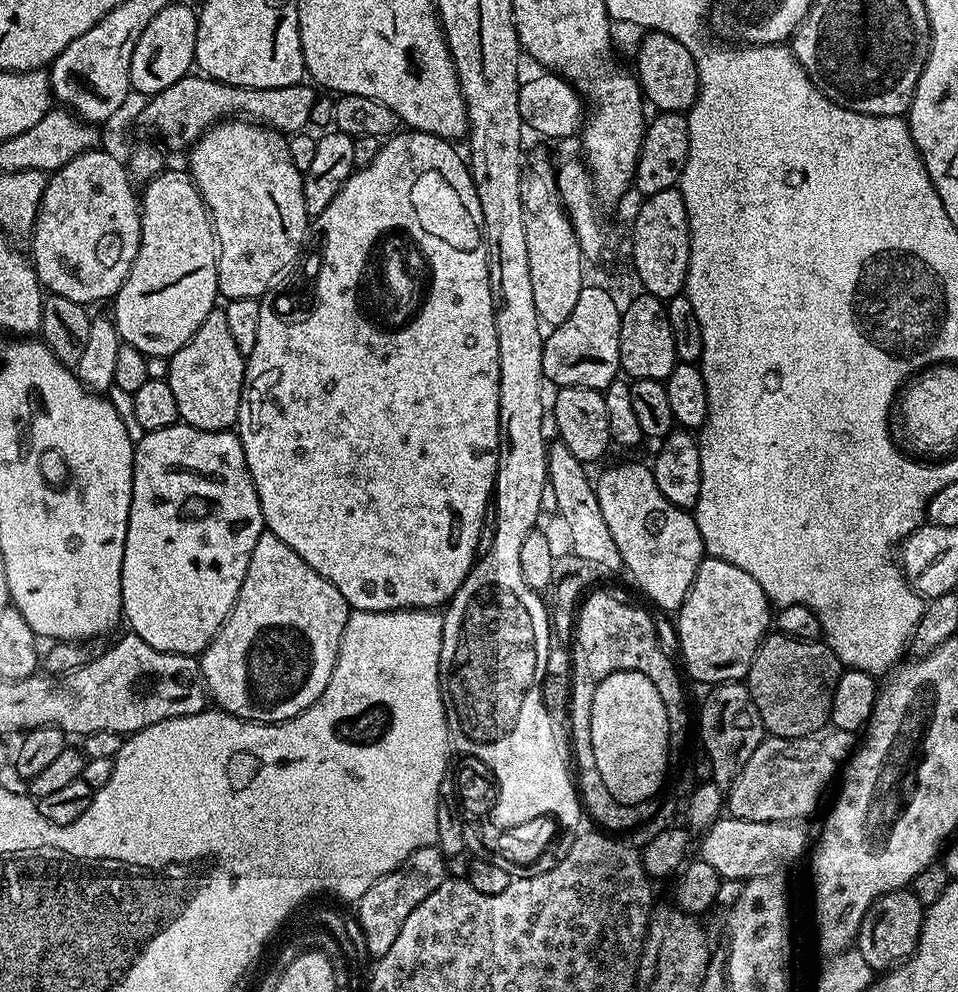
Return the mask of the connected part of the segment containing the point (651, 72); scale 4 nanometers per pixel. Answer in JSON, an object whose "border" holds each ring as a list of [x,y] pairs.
{"border":[[[648,30],[640,40],[640,49],[636,52],[634,75],[640,81],[640,90],[645,101],[660,112],[687,113],[695,102],[700,89],[700,75],[696,69],[696,58],[687,46],[678,42],[665,32]]]}

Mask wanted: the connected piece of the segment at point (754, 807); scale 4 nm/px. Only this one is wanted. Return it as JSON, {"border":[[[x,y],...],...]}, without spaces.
{"border":[[[769,735],[750,754],[746,770],[735,781],[726,796],[726,808],[739,820],[750,822],[804,822],[816,812],[824,791],[838,776],[836,760],[816,738],[787,740]]]}

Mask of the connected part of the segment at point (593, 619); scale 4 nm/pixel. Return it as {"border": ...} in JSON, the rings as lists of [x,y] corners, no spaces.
{"border":[[[592,590],[583,597],[584,605],[581,603],[578,608],[578,615],[574,621],[574,648],[580,651],[580,660],[584,668],[593,678],[608,676],[611,672],[637,672],[646,674],[658,694],[662,694],[662,702],[666,706],[668,715],[668,727],[670,735],[668,738],[669,749],[676,750],[684,744],[684,735],[688,732],[688,716],[684,713],[684,688],[680,685],[680,676],[672,665],[672,660],[660,649],[660,640],[656,637],[656,624],[652,616],[644,608],[636,604],[627,604],[616,596],[607,596],[604,592]]]}

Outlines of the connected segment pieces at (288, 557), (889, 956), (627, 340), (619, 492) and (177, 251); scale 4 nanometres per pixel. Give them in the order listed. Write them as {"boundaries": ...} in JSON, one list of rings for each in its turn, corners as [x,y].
{"boundaries":[[[[267,530],[261,532],[254,542],[250,566],[246,566],[246,578],[226,622],[198,657],[204,686],[214,704],[216,700],[215,707],[256,724],[277,724],[309,708],[322,690],[326,690],[326,682],[330,682],[349,615],[346,598],[342,598],[322,574],[302,562],[282,538]]],[[[911,890],[888,892],[872,904],[862,920],[854,948],[862,954],[862,958],[866,958],[866,962],[870,962],[873,973],[883,974],[903,964],[911,956],[918,946],[925,911],[926,905],[918,902]]],[[[639,294],[627,305],[623,305],[621,314],[620,314],[620,367],[626,373],[629,372],[629,377],[633,379],[641,380],[642,378],[654,378],[655,380],[665,381],[670,374],[670,370],[676,365],[676,351],[674,350],[674,334],[670,334],[670,318],[668,317],[668,309],[666,307],[665,301],[658,299],[656,296],[650,296],[647,294]]],[[[616,464],[608,468],[600,477],[595,477],[596,497],[602,510],[602,518],[618,546],[624,559],[626,572],[636,579],[636,584],[660,608],[679,609],[681,601],[692,584],[693,574],[701,560],[705,559],[704,543],[696,525],[695,515],[691,511],[680,508],[670,502],[658,490],[652,477],[652,469],[646,464],[637,468],[627,468],[624,464]]],[[[162,171],[157,174],[153,180],[147,181],[147,183],[143,185],[143,188],[144,196],[142,192],[138,200],[140,205],[140,249],[134,258],[132,269],[126,278],[126,282],[122,282],[122,286],[117,290],[114,299],[111,301],[110,307],[112,307],[112,312],[110,311],[110,318],[116,324],[116,329],[123,343],[142,350],[147,357],[166,356],[170,358],[180,349],[181,344],[190,342],[194,330],[198,330],[198,326],[202,326],[202,321],[206,319],[206,314],[210,314],[210,310],[217,307],[218,274],[216,273],[216,231],[212,228],[212,217],[208,214],[208,207],[205,206],[204,199],[200,197],[200,191],[196,189],[196,184],[192,181],[192,177],[187,171]]]]}

